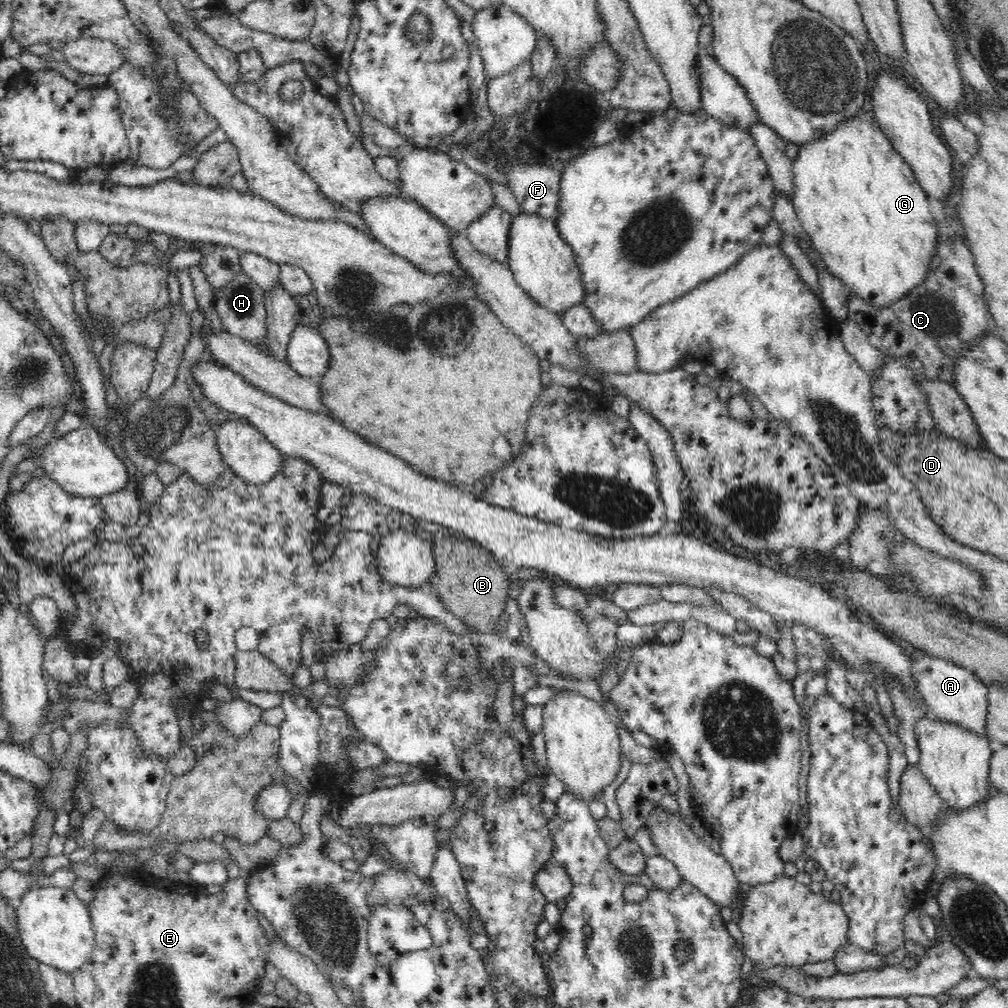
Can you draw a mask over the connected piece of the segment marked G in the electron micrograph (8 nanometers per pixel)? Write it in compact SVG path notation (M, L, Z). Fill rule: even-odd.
M857 116L853 119L846 119L845 123L839 124L829 133L820 135L817 139L809 140L805 145L800 145L798 157L793 160L793 195L791 196L794 210L796 211L798 221L802 223L802 227L806 229L806 233L810 235L810 240L814 249L822 255L824 263L828 265L827 269L839 280L845 284L846 289L860 300L876 305L876 307L886 308L894 301L906 298L910 292L914 292L922 282L929 271L932 256L938 248L938 232L936 220L933 220L932 212L926 202L926 192L920 186L919 180L915 177L912 167L900 156L895 150L890 139L884 136L884 131L878 127L876 123L870 124L870 120Z

